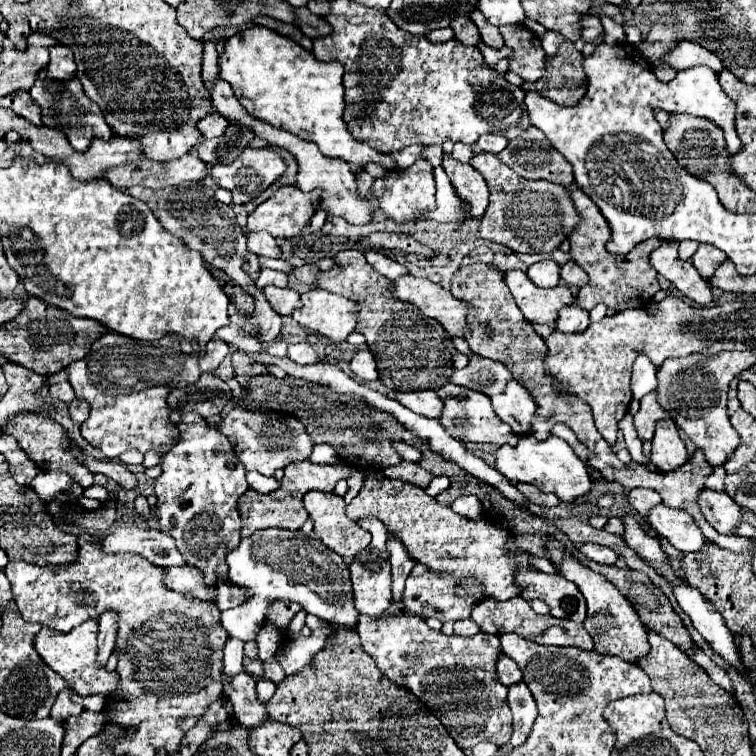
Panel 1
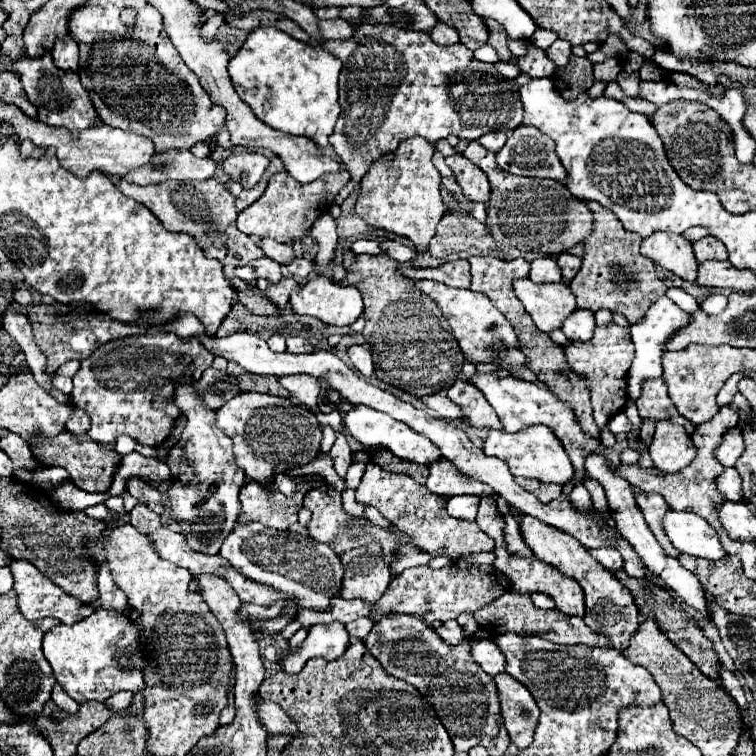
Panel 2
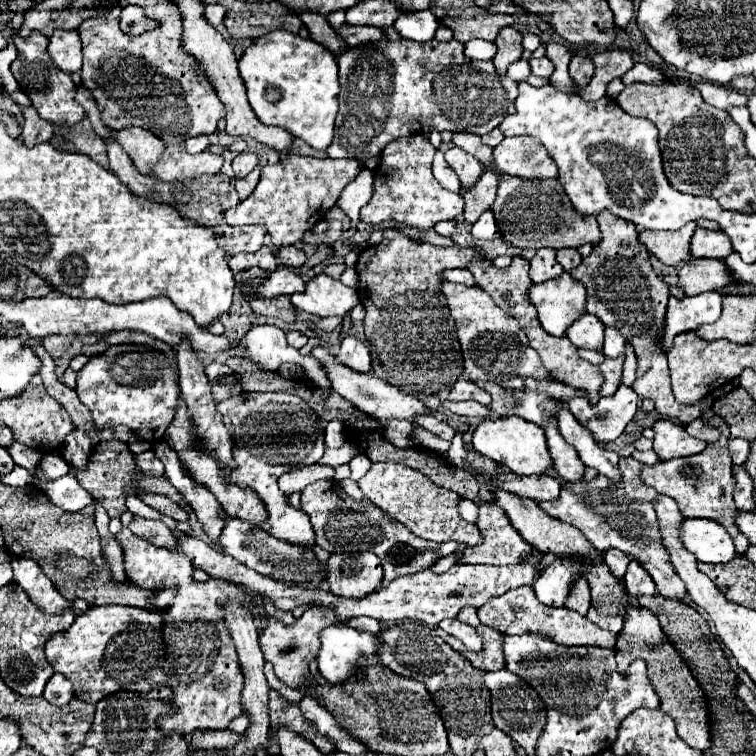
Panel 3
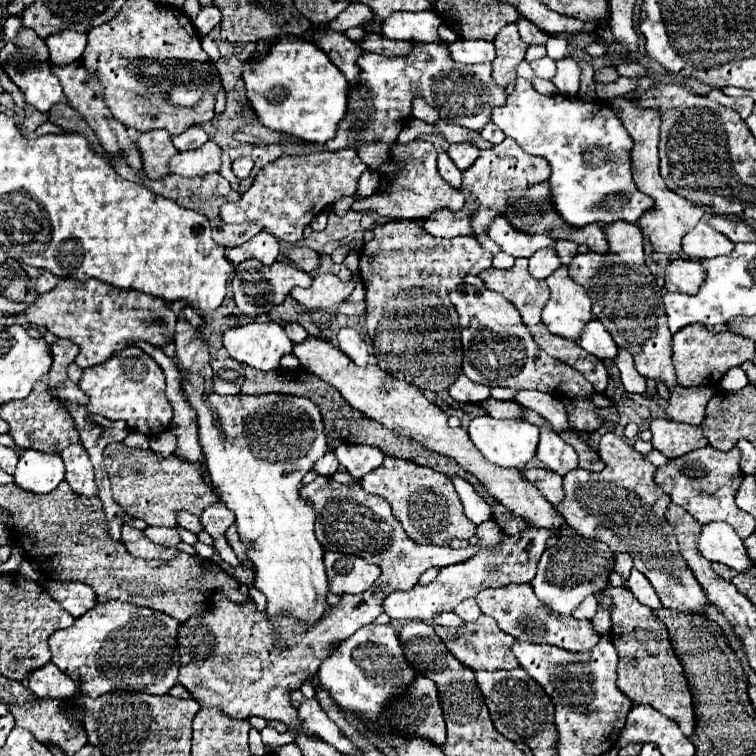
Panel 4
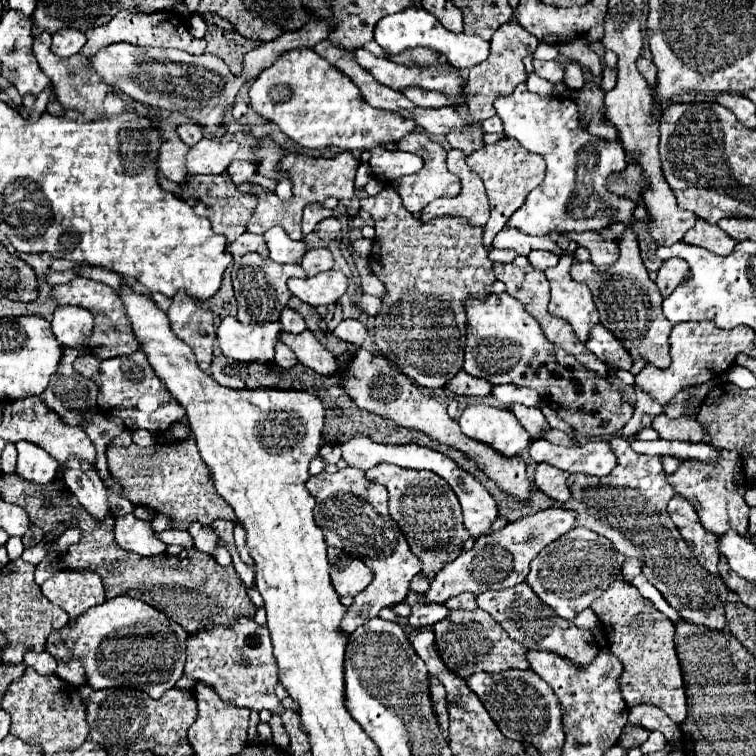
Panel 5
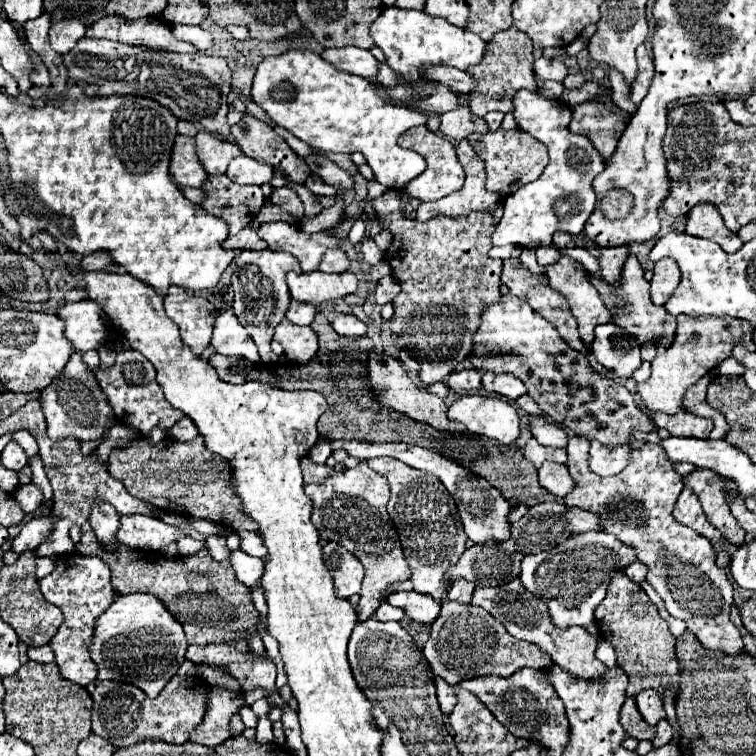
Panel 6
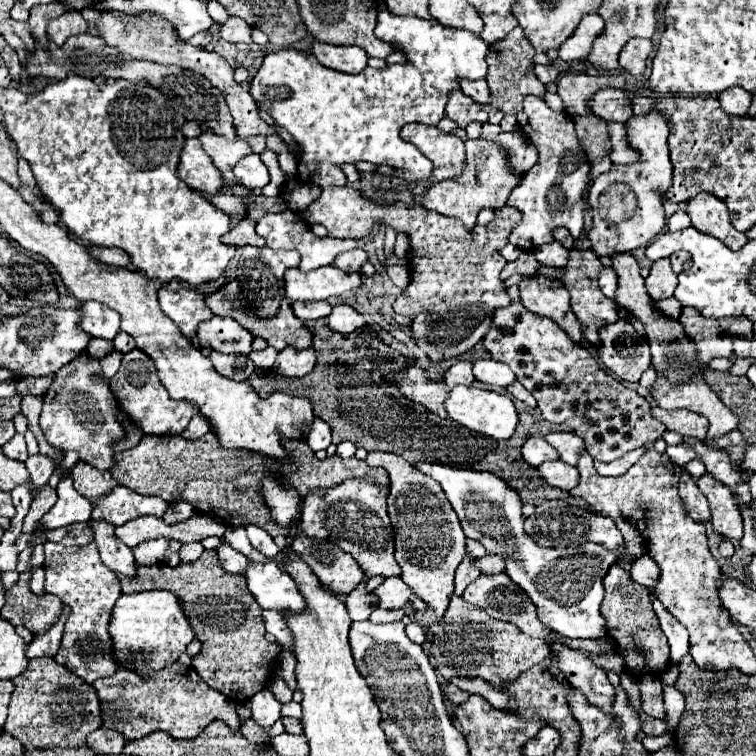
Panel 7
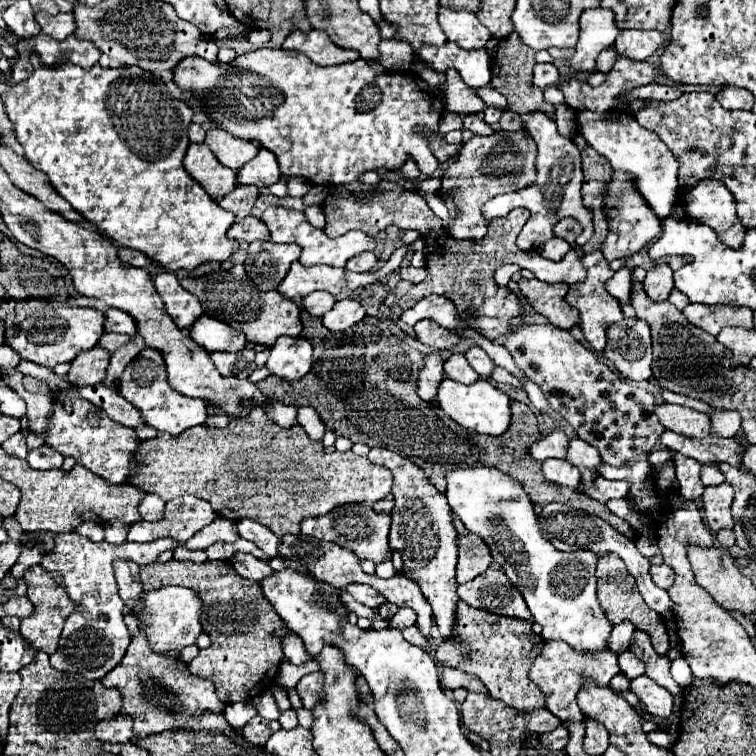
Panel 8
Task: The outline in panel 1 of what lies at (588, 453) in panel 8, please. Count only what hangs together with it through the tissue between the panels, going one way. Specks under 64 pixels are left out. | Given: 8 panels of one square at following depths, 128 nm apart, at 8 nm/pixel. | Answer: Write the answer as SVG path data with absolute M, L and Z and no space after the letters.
M398 392L394 394L394 400L398 400L400 404L404 404L406 408L410 408L416 414L424 414L428 418L440 418L442 410L444 410L444 402L438 398L436 392Z

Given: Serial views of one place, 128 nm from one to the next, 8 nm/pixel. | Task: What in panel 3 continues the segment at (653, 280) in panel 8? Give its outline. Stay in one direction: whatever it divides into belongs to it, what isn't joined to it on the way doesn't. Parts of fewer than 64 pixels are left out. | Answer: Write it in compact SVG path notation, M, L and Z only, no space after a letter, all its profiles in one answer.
M690 258L676 264L678 288L686 296L696 296L708 290L722 290L728 286L728 270L724 260Z

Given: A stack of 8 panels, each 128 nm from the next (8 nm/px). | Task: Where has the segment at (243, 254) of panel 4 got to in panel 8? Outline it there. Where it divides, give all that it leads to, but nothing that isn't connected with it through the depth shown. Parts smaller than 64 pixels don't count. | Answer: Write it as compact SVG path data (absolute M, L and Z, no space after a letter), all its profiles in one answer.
M248 216L248 218L242 218L242 220L234 222L232 228L228 230L228 236L234 238L234 240L254 242L254 240L268 240L270 232L268 232L266 224L260 218Z

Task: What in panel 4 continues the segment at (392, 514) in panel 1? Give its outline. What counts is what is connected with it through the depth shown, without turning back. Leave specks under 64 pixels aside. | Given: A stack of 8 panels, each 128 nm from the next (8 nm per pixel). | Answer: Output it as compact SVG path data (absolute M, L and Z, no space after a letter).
M386 458L382 466L362 476L362 488L368 494L380 494L392 506L392 514L404 526L406 534L418 544L450 546L454 538L470 540L476 534L476 526L466 518L462 502L450 482L442 472L436 472L426 466L418 466L410 460Z

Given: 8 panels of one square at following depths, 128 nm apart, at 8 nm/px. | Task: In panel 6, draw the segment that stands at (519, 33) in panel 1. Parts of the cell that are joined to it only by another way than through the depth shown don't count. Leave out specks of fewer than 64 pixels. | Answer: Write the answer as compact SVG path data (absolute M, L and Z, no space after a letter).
M538 58L534 62L534 72L536 72L536 78L538 80L558 80L562 82L568 74L566 66L560 62L560 60L548 60L548 58Z

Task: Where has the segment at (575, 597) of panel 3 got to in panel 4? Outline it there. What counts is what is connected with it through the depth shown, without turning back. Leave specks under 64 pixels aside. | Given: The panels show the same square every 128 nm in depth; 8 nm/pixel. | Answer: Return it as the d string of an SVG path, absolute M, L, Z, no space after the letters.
M588 596L584 598L584 602L572 612L574 618L580 618L580 620L592 620L594 614L598 610L598 602L596 602L596 596Z

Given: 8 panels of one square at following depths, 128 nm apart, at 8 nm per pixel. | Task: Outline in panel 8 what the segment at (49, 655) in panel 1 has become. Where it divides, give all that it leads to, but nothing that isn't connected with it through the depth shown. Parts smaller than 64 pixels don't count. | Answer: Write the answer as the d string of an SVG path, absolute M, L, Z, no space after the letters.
M164 586L152 592L144 592L142 598L142 608L140 612L134 612L140 620L140 628L144 628L152 650L156 650L158 654L168 654L172 658L178 658L182 648L188 644L194 644L198 634L202 632L202 624L200 624L200 596L196 594L196 590L192 588L184 588L184 586Z

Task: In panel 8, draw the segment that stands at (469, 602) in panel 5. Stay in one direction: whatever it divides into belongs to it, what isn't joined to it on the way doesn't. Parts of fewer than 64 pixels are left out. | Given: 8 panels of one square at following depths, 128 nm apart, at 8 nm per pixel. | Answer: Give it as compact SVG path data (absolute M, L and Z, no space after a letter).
M458 532L458 566L456 580L458 584L468 582L490 568L494 562L488 544L474 532Z

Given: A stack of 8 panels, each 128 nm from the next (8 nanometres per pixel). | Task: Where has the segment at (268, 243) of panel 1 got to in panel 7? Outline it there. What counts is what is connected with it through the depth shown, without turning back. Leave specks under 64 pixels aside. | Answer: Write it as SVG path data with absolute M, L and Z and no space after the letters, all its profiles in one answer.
M356 248L356 250L348 250L348 252L340 254L340 258L336 258L334 266L338 266L340 270L346 270L346 272L360 272L364 262L368 262L368 254L362 248Z

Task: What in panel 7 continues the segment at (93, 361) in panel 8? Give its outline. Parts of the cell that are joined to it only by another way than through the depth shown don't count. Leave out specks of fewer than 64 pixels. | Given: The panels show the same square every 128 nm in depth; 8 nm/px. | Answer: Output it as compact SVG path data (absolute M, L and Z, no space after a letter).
M114 350L110 356L104 356L104 358L98 360L100 366L102 366L102 376L104 376L106 380L110 380L110 378L116 374L116 370L118 370L118 366L120 366L120 360L122 360L122 354L120 354L118 350Z

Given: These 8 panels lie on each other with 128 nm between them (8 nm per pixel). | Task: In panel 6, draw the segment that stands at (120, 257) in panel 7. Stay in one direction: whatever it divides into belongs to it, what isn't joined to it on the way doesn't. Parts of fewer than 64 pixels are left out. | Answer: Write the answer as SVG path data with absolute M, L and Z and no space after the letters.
M92 252L88 256L82 256L80 264L84 270L108 270L110 266L114 266L108 252Z

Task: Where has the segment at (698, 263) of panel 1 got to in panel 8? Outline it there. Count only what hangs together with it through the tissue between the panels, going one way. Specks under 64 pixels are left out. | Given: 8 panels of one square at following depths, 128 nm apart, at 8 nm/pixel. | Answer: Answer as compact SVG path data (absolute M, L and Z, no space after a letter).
M714 178L700 180L686 194L686 210L692 218L708 224L728 248L740 248L746 228L736 216L736 200L724 182Z

